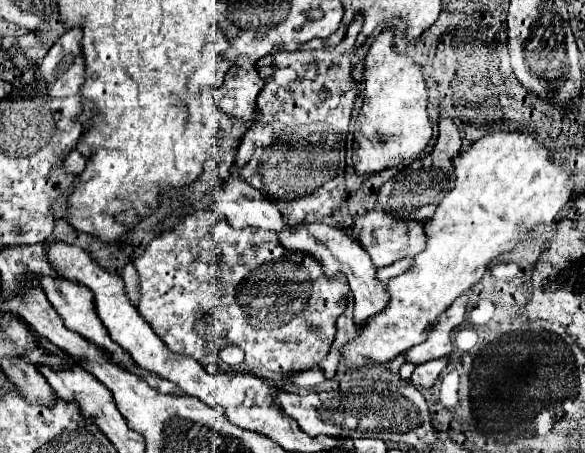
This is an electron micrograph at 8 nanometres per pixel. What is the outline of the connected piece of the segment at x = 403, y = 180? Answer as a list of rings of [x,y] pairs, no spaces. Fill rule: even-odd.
[[[440,117],[438,119],[438,139],[434,149],[428,155],[422,155],[420,159],[412,161],[406,165],[402,171],[398,171],[392,179],[388,179],[380,191],[378,191],[378,205],[392,217],[418,217],[418,219],[428,219],[432,217],[440,197],[444,197],[450,189],[448,181],[454,181],[454,171],[452,171],[452,157],[460,149],[460,133],[456,127],[456,121],[450,117]]]

